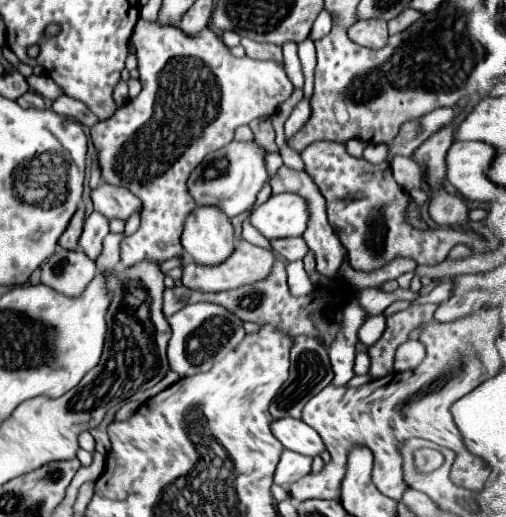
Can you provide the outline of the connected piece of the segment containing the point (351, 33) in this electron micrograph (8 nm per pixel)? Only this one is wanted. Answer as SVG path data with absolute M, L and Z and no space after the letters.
M359 20L353 26L349 26L347 36L355 40L359 46L367 48L383 48L387 44L387 22L383 20Z

